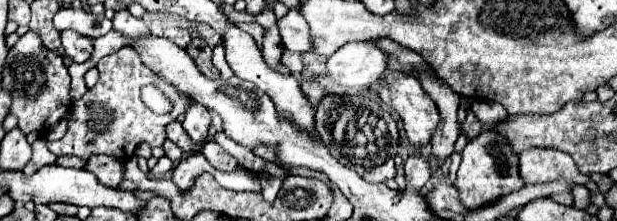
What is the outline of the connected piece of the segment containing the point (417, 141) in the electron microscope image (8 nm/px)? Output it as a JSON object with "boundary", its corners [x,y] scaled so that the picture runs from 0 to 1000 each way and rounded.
{"boundary":[[[629,321],[622,330],[622,357],[635,376],[613,412],[616,448],[652,529],[665,647],[671,647],[674,665],[687,665],[710,575],[707,466],[668,339]]]}

